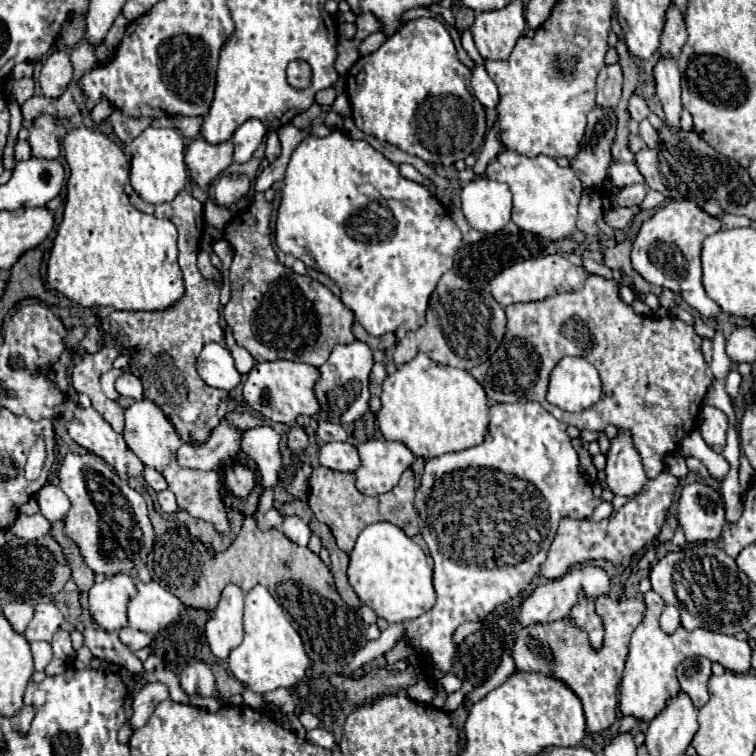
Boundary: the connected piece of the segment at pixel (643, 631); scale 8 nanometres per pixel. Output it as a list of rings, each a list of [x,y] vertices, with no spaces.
[[[655,591],[643,593],[641,599],[645,601],[645,607],[647,607],[645,619],[631,635],[629,657],[627,657],[623,681],[621,681],[619,709],[625,717],[631,715],[643,723],[649,723],[651,719],[655,719],[667,707],[667,703],[679,693],[675,669],[687,657],[703,655],[705,659],[717,661],[733,673],[749,673],[751,671],[753,649],[747,645],[747,641],[739,641],[731,635],[719,635],[713,631],[685,631],[683,627],[679,627],[679,631],[675,631],[675,635],[667,635],[659,629],[659,615],[665,607],[665,601]]]

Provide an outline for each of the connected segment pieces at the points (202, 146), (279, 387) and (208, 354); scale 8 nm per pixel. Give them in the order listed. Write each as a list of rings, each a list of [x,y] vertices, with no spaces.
[[[197,137],[187,147],[185,163],[193,181],[199,187],[207,187],[223,169],[233,163],[233,141],[211,145],[203,137]]]
[[[271,361],[271,363],[257,363],[243,385],[245,401],[259,411],[263,417],[291,425],[299,415],[317,415],[323,411],[321,403],[315,397],[315,383],[319,381],[321,373],[317,367],[311,367],[307,363],[295,363],[295,361]]]
[[[209,343],[203,347],[197,359],[197,373],[209,387],[223,389],[223,391],[235,389],[241,381],[231,351],[219,343]]]

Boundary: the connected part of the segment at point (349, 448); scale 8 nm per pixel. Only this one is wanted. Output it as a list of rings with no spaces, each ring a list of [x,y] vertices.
[[[327,443],[319,449],[319,461],[333,471],[357,471],[361,465],[359,453],[351,443]]]

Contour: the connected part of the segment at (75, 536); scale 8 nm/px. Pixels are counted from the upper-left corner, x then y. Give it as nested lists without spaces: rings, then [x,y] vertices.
[[[91,453],[65,455],[57,477],[59,487],[71,499],[71,511],[65,519],[65,533],[79,545],[81,555],[93,573],[129,573],[141,561],[145,561],[153,547],[155,535],[141,493],[131,489],[111,465]]]

